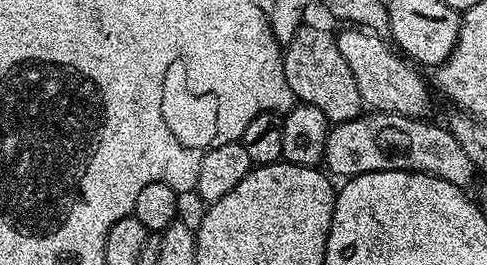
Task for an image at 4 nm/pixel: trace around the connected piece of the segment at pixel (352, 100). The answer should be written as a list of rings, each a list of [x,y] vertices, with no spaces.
[[[310,24],[302,25],[284,47],[282,63],[288,88],[292,88],[295,99],[320,108],[330,123],[347,122],[363,113],[360,88],[356,88],[352,68],[348,68],[344,56],[340,56],[337,37],[332,32],[330,34],[326,29]]]

